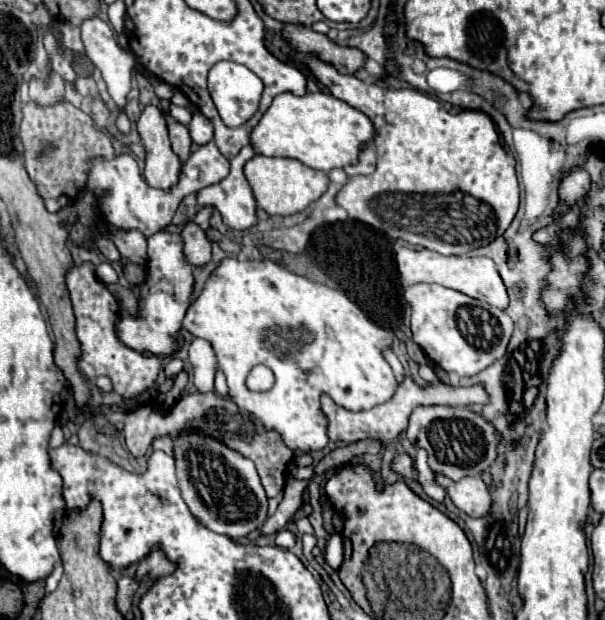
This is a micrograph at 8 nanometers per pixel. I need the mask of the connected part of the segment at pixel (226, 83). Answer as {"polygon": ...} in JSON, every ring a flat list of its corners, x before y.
{"polygon":[[219,61,209,71,209,93,213,97,213,103,215,103,221,119,223,119,223,123,227,127,241,127,259,109,259,101,261,101,261,93,263,93,263,81,259,77,255,77,255,73,251,73,251,69,247,69,245,65,239,65,233,61]]}

